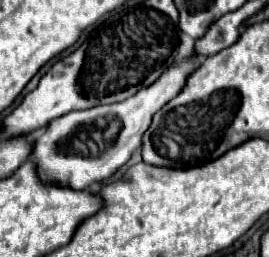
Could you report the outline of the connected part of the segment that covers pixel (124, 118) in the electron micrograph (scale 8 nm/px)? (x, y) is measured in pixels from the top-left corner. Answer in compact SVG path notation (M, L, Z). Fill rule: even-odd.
M192 53L164 71L152 85L140 89L122 103L72 111L54 119L34 141L34 157L36 163L40 163L40 175L44 175L44 179L56 179L56 183L68 183L70 187L88 187L94 181L110 177L130 159L134 149L140 147L142 135L152 123L152 115L182 91L180 87L186 85L188 75L192 75L198 65L200 59Z

